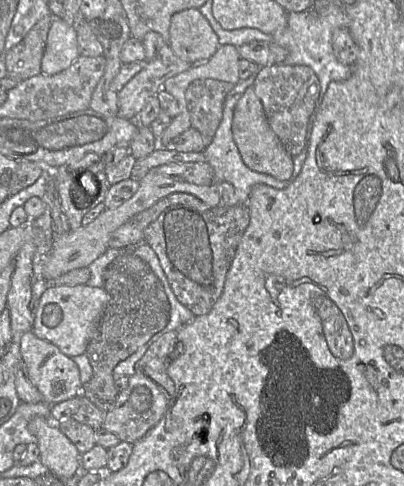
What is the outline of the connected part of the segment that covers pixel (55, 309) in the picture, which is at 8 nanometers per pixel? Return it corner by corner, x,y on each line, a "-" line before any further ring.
86,284
47,285
35,313
32,331
38,338
54,344
69,357
84,354
98,330
108,302
109,295
104,288
91,287

